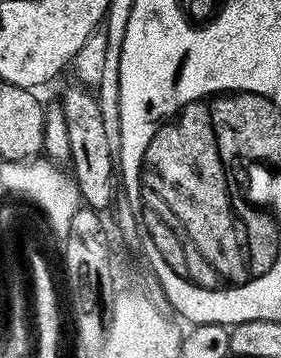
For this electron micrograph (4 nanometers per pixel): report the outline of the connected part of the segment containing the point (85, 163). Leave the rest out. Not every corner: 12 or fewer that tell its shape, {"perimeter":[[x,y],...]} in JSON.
{"perimeter":[[96,94],[59,95],[80,202],[105,213],[119,187]]}

